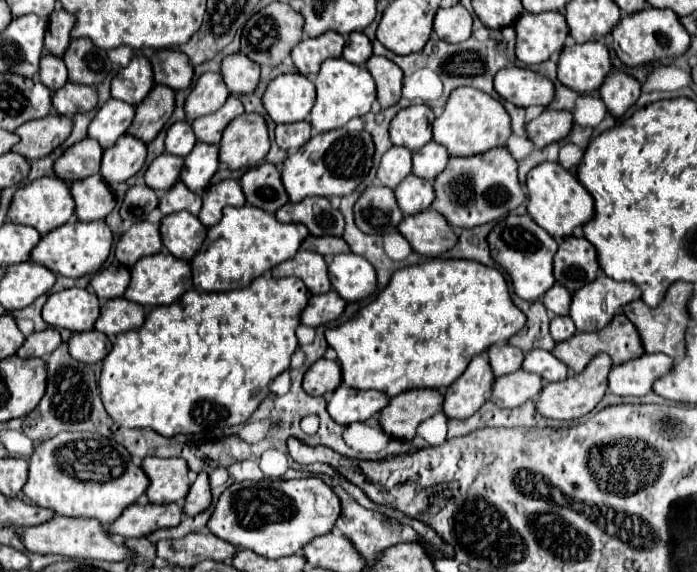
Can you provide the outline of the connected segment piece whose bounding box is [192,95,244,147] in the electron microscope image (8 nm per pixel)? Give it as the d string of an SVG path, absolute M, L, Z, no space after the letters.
M230 95L228 101L212 115L206 115L206 117L200 117L192 123L194 127L194 133L196 133L196 139L200 143L210 143L210 145L220 145L220 139L222 139L222 133L226 129L226 125L240 117L244 113L244 105L240 103L240 99L236 95Z

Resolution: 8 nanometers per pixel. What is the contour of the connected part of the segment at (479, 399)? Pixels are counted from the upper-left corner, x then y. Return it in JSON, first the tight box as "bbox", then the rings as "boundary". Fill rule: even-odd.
{"bbox":[444,353,496,419],"boundary":[[[484,353],[474,357],[462,377],[446,389],[444,413],[450,419],[472,417],[488,399],[494,381],[496,377],[492,375],[488,357]]]}

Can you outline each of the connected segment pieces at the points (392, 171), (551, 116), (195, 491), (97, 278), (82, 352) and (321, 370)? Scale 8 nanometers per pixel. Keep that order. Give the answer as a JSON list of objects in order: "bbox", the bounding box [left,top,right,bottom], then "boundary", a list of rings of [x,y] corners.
[{"bbox":[378,147,412,189],"boundary":[[[392,147],[384,153],[380,169],[378,169],[378,179],[382,185],[396,189],[408,175],[412,173],[412,153],[406,147]]]},{"bbox":[526,109,574,149],"boundary":[[[544,109],[536,119],[532,119],[526,125],[530,141],[542,149],[550,143],[566,139],[568,131],[572,131],[574,119],[570,111],[556,111],[556,109]]]},{"bbox":[182,471,212,515],"boundary":[[[202,471],[202,473],[198,473],[196,481],[190,485],[182,511],[186,515],[198,515],[200,511],[204,511],[210,505],[210,499],[212,499],[212,495],[210,495],[210,485],[208,485],[208,475]]]},{"bbox":[90,263,130,299],"boundary":[[[112,263],[110,267],[102,269],[92,277],[90,289],[100,299],[114,299],[124,295],[124,291],[128,289],[128,283],[130,283],[130,271],[120,263]]]},{"bbox":[68,329,112,365],"boundary":[[[94,329],[86,333],[74,333],[72,339],[68,341],[68,347],[74,359],[94,365],[94,363],[100,363],[104,355],[108,355],[108,351],[112,349],[112,341],[104,333]]]},{"bbox":[304,359,340,397],"boundary":[[[318,359],[304,375],[304,391],[310,395],[324,397],[340,385],[340,365],[336,361]]]}]

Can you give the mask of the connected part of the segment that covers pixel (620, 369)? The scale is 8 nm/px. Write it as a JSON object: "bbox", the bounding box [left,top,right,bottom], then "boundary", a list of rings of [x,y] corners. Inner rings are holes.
{"bbox":[608,353,674,397],"boundary":[[[644,353],[632,363],[612,367],[608,389],[620,397],[642,397],[652,391],[652,383],[672,371],[674,361],[664,353]]]}

